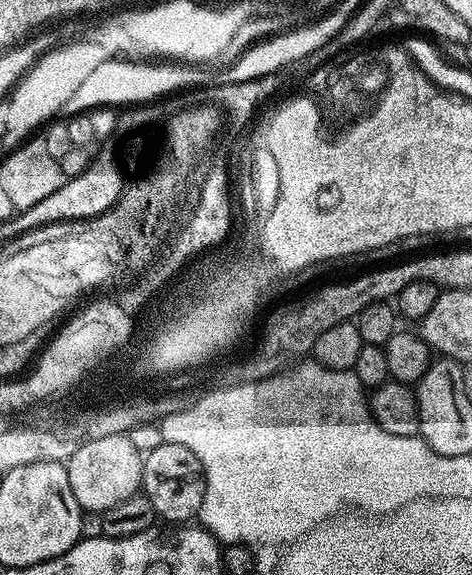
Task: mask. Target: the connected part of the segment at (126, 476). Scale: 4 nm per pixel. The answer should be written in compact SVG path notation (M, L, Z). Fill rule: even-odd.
M128 435L103 437L100 441L87 441L69 458L67 477L71 481L71 493L79 501L82 512L106 512L114 503L127 501L127 497L138 494L141 486L143 456L131 445Z

